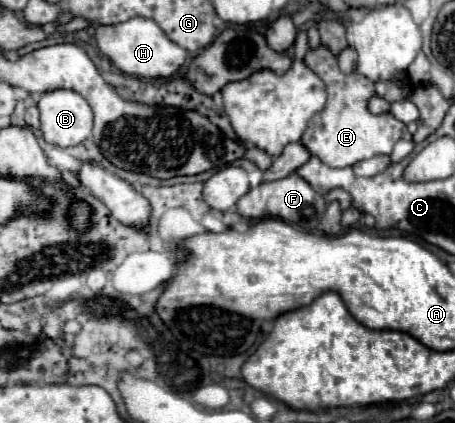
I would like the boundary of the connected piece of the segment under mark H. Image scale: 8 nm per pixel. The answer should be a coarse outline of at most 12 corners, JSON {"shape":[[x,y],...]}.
{"shape":[[145,17],[95,39],[133,77],[171,79],[187,51]]}

